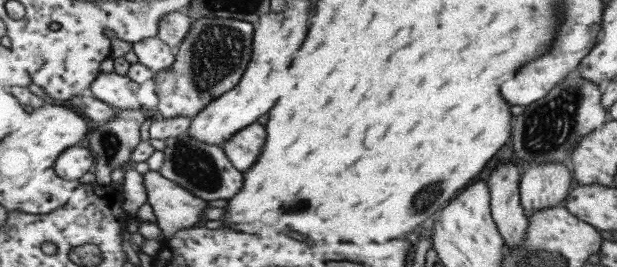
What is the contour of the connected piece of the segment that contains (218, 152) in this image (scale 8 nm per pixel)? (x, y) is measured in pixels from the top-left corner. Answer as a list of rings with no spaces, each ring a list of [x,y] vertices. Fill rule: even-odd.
[[[191,132],[182,133],[177,137],[165,140],[167,147],[163,150],[165,161],[161,166],[161,173],[174,182],[181,183],[194,194],[204,200],[222,200],[234,198],[244,188],[245,173],[232,162],[224,147],[200,141]]]

